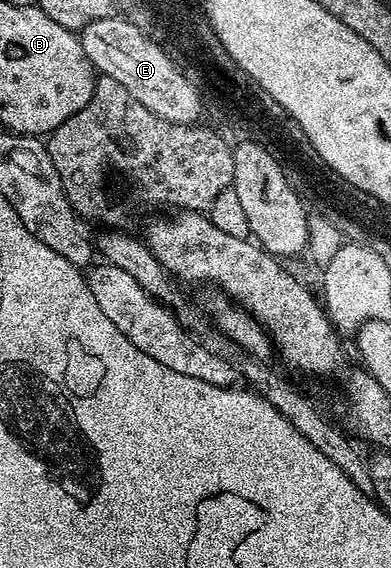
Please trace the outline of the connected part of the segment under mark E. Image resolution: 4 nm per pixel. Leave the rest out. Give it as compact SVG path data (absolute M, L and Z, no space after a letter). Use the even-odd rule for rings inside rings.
M113 17L102 21L90 21L79 32L80 44L86 57L92 62L100 75L109 75L118 81L150 113L162 117L171 123L195 124L200 117L197 114L197 97L192 87L176 74L152 43L145 42L134 25L127 18Z

